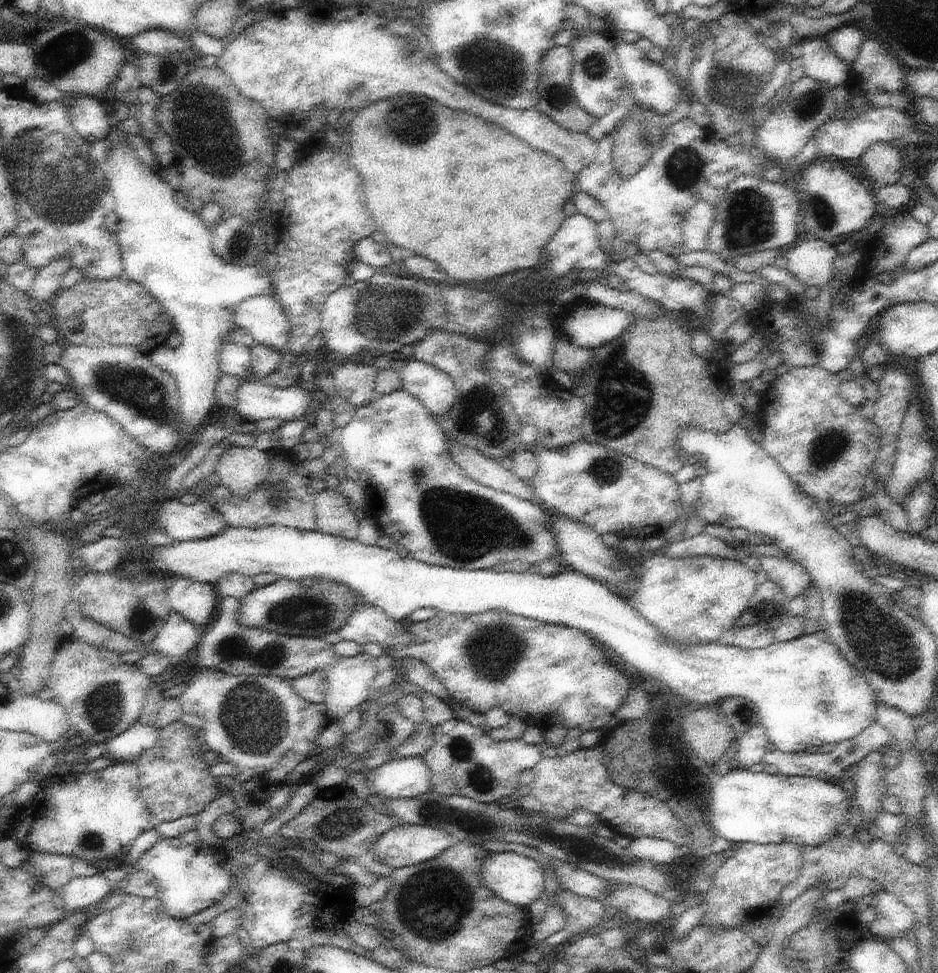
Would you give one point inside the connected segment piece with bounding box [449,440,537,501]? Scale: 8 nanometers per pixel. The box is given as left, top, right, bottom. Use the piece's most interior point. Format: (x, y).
(484, 470)

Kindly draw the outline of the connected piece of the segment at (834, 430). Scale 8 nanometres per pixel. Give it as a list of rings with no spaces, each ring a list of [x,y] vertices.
[[[807,365],[806,367],[790,367],[787,374],[776,378],[774,382],[770,383],[766,394],[761,398],[761,404],[756,412],[757,421],[761,425],[761,430],[764,434],[764,440],[761,442],[762,448],[768,452],[768,455],[778,462],[778,465],[786,472],[787,476],[790,476],[791,480],[794,480],[795,484],[798,484],[799,490],[804,492],[807,496],[816,500],[823,508],[834,507],[835,505],[852,506],[860,501],[860,498],[864,495],[865,478],[869,474],[871,467],[877,460],[879,453],[881,452],[881,437],[877,427],[864,416],[861,416],[859,412],[859,406],[850,405],[840,393],[841,380],[837,375],[828,373],[820,365]]]

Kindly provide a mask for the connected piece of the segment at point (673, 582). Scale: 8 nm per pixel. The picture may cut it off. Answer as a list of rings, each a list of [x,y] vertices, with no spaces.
[[[663,552],[649,554],[640,570],[641,588],[629,599],[631,606],[661,634],[673,642],[717,643],[727,631],[733,630],[758,589],[755,572],[742,561],[711,555],[669,558]]]

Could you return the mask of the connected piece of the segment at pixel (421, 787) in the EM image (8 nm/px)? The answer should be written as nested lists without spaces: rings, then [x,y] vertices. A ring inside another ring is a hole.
[[[395,757],[366,776],[373,793],[382,798],[413,798],[433,789],[431,771],[421,757]]]

